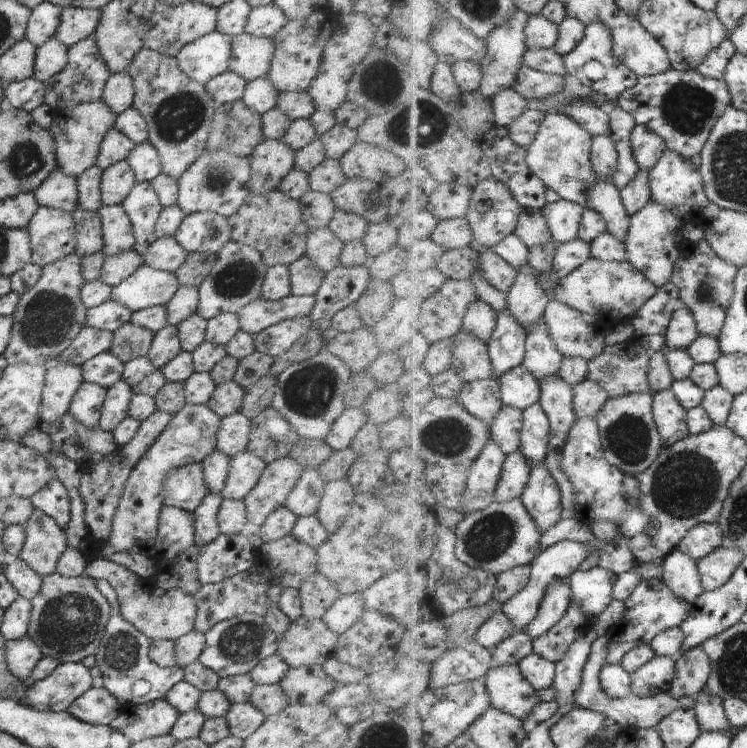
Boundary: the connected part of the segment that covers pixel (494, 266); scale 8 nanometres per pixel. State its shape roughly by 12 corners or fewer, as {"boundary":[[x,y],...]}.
{"boundary":[[488,249],[481,256],[483,276],[509,293],[518,269]]}

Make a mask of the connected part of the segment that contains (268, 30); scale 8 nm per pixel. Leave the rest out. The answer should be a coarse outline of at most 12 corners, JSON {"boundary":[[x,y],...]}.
{"boundary":[[274,4],[254,8],[245,33],[274,39],[287,24]]}

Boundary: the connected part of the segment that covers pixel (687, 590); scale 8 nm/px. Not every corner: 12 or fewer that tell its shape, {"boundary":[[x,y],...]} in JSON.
{"boundary":[[679,547],[663,580],[696,603],[706,592],[699,562]]}

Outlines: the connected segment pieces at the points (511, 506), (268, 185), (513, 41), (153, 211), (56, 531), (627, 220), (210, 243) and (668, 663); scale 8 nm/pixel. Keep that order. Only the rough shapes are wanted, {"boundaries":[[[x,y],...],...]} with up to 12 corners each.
{"boundaries":[[[522,497],[466,516],[461,562],[494,575],[532,565],[541,526]],[[265,139],[251,158],[251,193],[279,188],[295,151]],[[518,9],[487,40],[480,90],[516,86],[531,15]],[[148,182],[121,206],[132,224],[133,250],[143,258],[157,240],[162,206]],[[39,509],[18,558],[41,578],[67,550],[64,530]],[[597,176],[589,207],[610,233],[627,242],[632,216],[615,181]],[[186,215],[173,237],[187,253],[217,255],[231,241],[226,217]],[[657,655],[633,675],[633,693],[671,692],[676,658]]]}

